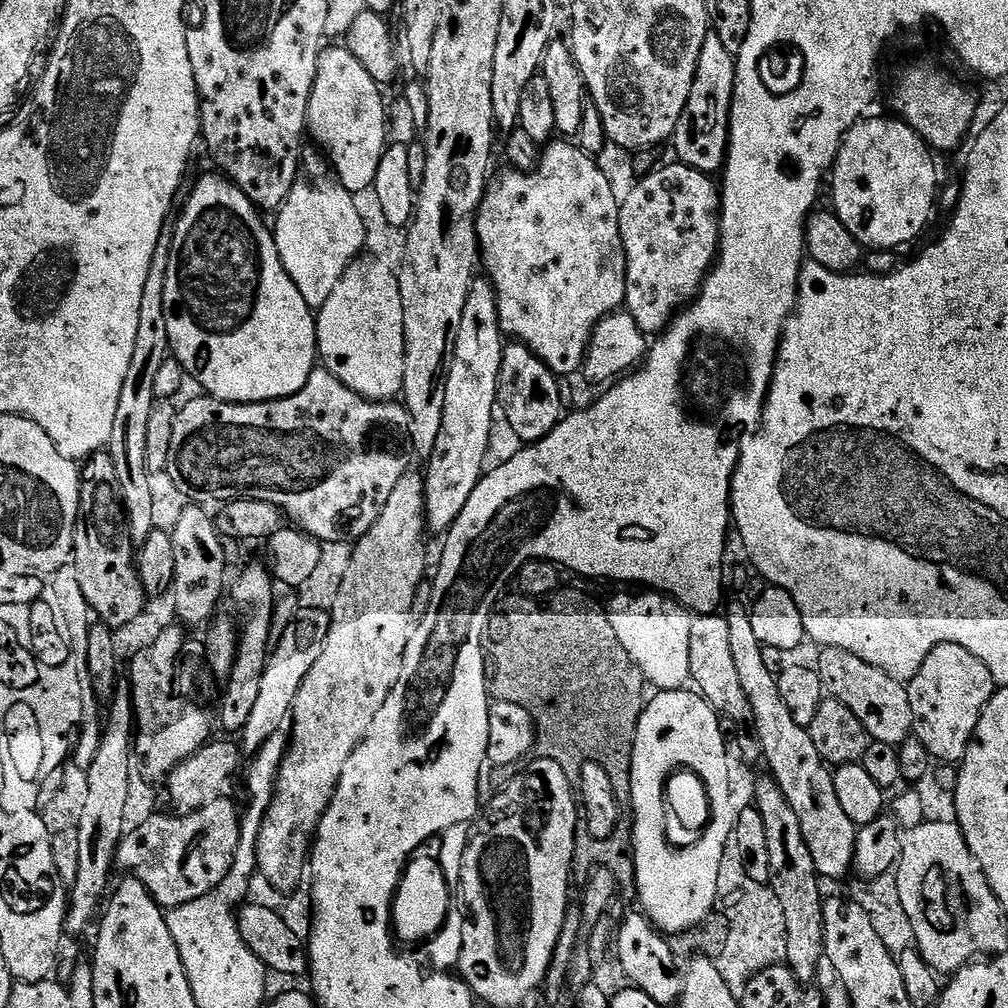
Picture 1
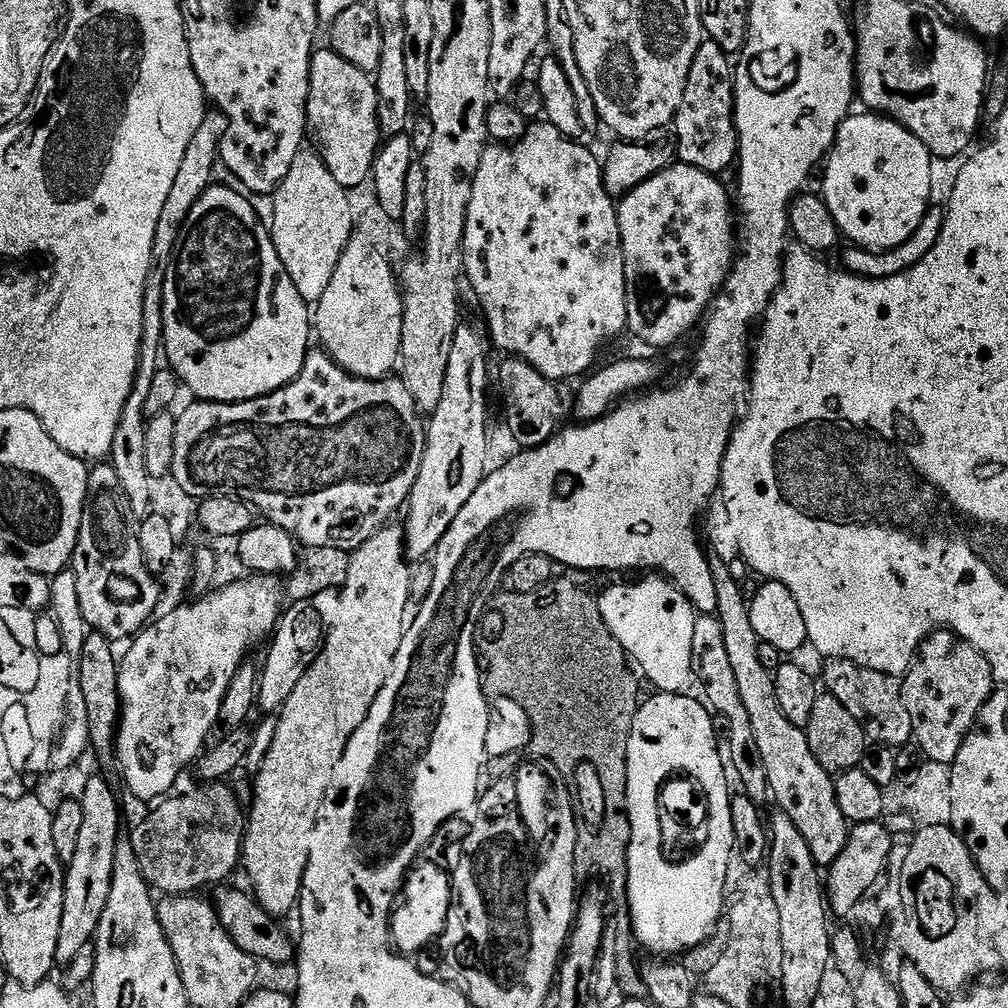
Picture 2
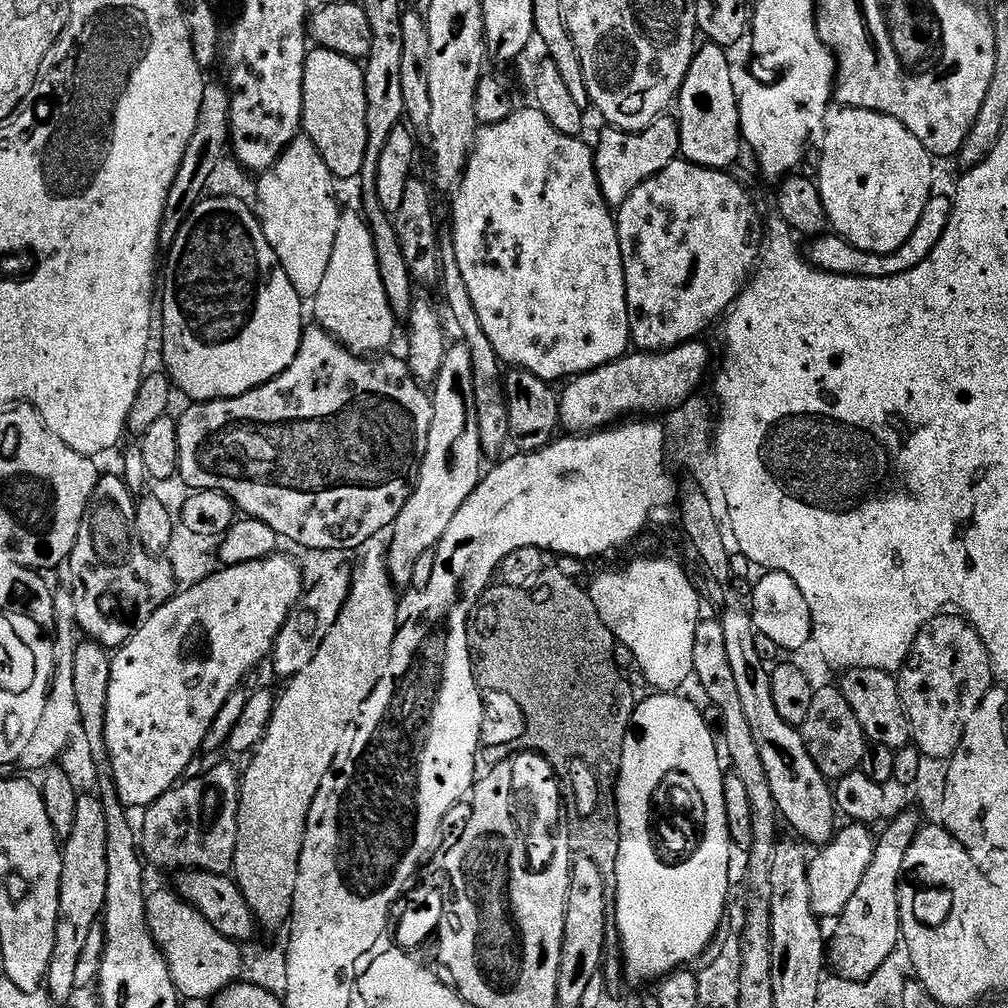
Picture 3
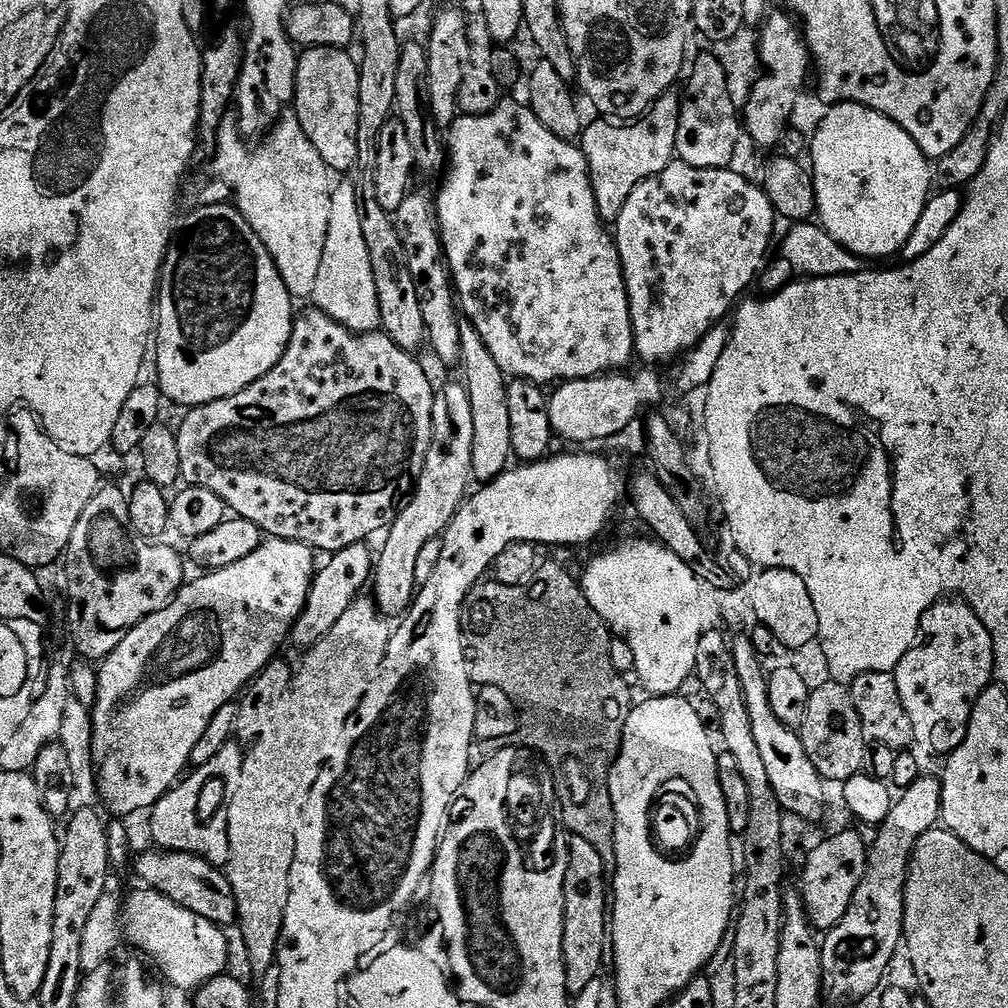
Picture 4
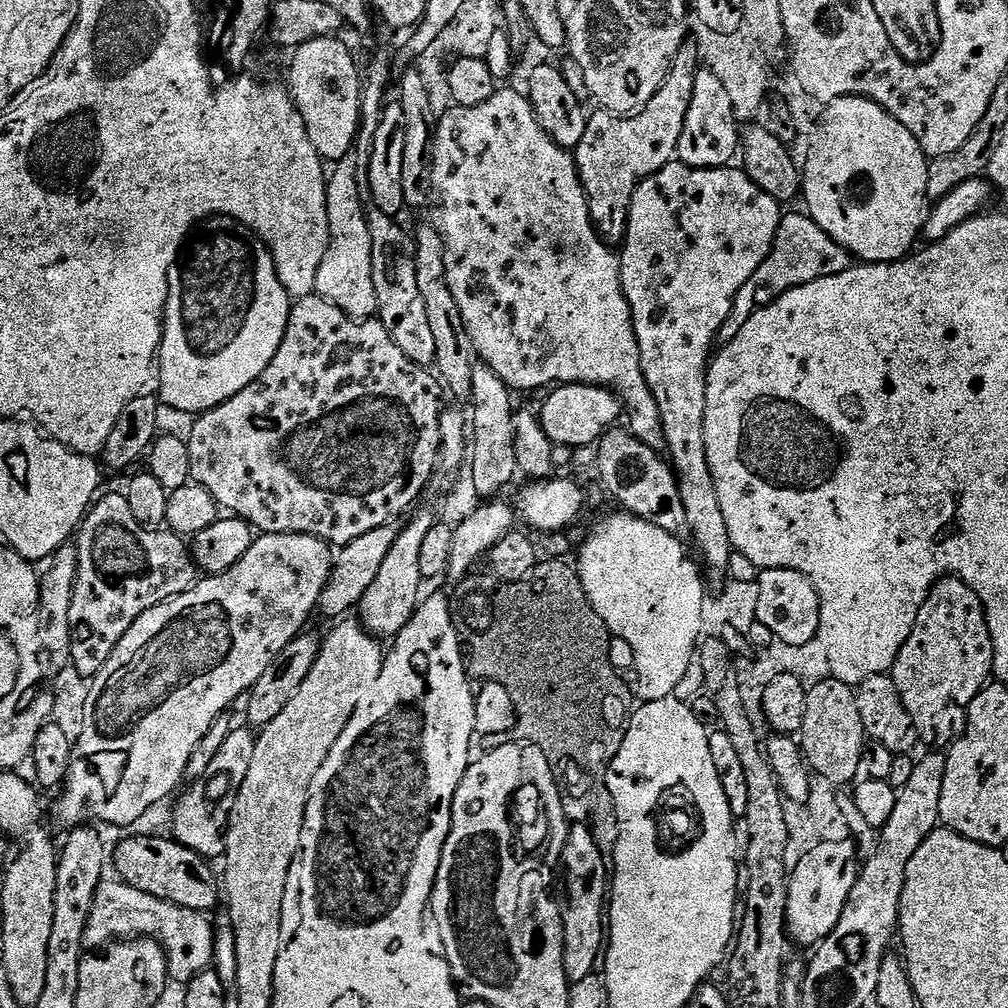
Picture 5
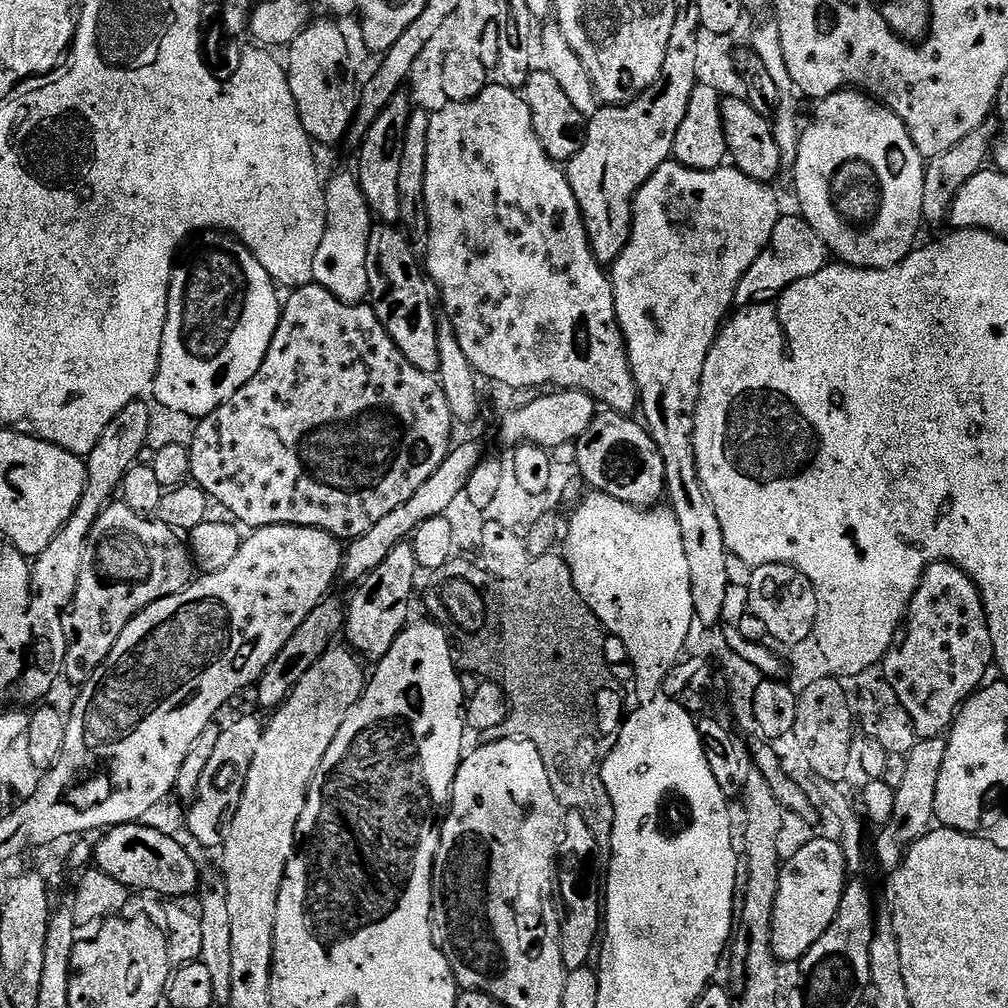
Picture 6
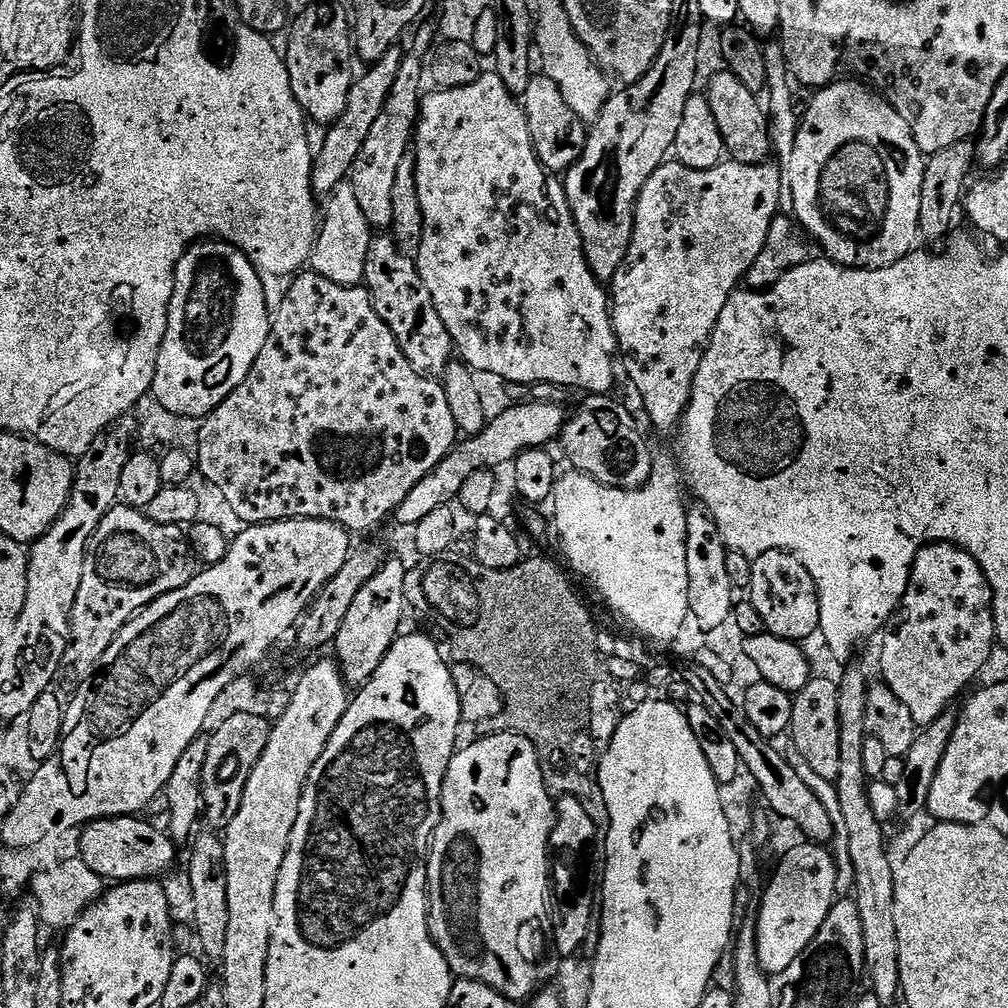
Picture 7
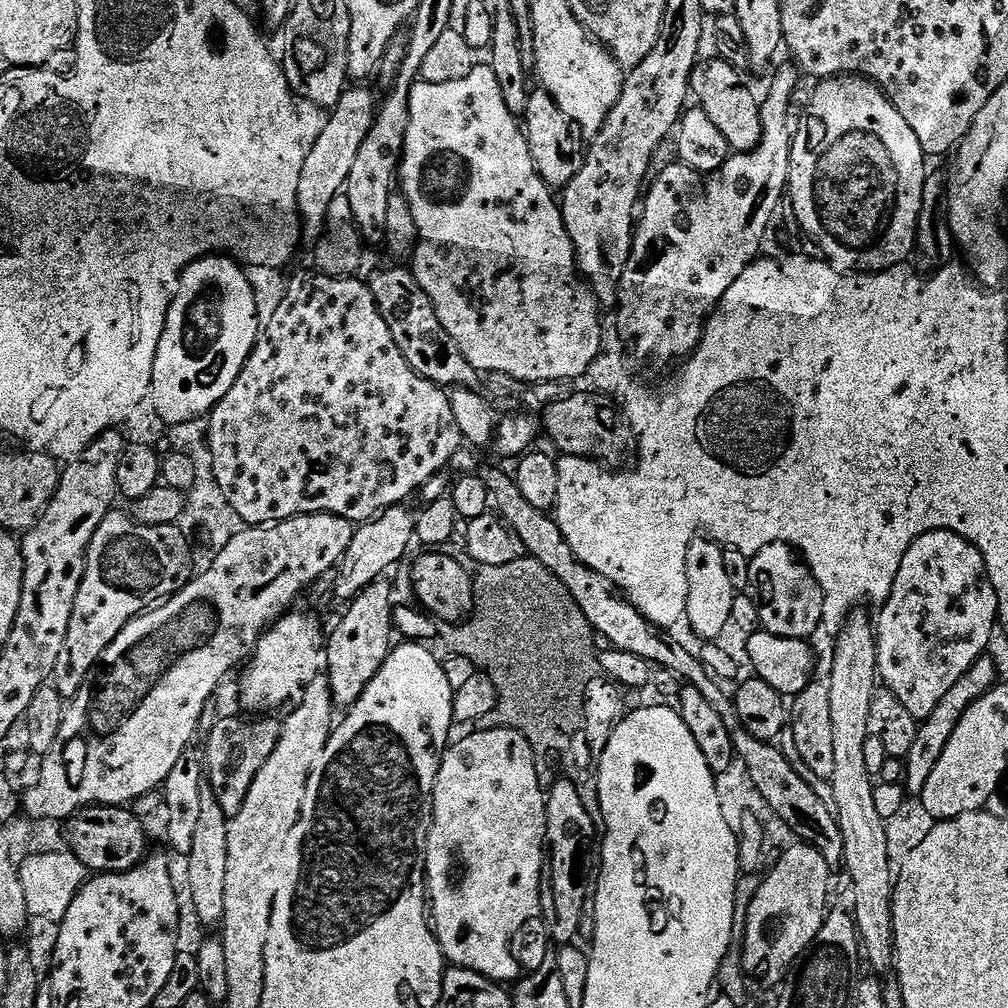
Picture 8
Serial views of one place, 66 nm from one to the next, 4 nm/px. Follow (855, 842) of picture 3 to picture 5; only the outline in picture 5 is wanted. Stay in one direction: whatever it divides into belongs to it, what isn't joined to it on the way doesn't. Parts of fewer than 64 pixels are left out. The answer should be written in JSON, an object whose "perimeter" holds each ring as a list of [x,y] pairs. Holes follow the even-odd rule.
{"perimeter":[[[851,839],[842,842],[822,842],[796,862],[788,878],[788,901],[786,902],[786,932],[796,944],[815,946],[827,938],[838,926],[842,910],[854,890],[858,875],[856,848]]]}

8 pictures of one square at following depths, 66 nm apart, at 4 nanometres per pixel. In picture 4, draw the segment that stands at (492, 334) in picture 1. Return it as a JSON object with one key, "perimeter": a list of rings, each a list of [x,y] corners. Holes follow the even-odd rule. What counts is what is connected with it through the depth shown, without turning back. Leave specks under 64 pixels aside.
{"perimeter":[[[463,383],[448,384],[444,388],[442,395],[436,401],[436,409],[432,411],[432,445],[426,454],[424,469],[420,479],[416,481],[416,490],[412,493],[407,504],[400,509],[391,528],[387,529],[386,537],[388,541],[384,544],[384,549],[378,552],[378,559],[374,564],[374,599],[376,607],[385,614],[392,612],[407,613],[412,607],[413,600],[416,599],[418,591],[418,580],[416,584],[416,571],[420,568],[420,555],[424,552],[424,547],[432,539],[439,537],[448,528],[449,522],[456,516],[460,505],[464,503],[469,495],[470,487],[468,483],[473,483],[472,459],[474,453],[474,417],[473,407],[470,402],[470,394]]]}

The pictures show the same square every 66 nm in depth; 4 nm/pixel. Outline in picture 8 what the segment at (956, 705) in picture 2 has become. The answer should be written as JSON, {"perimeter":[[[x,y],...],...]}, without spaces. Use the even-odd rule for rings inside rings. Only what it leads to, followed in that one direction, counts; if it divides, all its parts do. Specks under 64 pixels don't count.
{"perimeter":[[[934,530],[922,534],[912,543],[910,550],[906,550],[906,554],[902,558],[902,566],[898,568],[898,578],[894,580],[894,586],[879,612],[880,620],[878,616],[874,624],[879,679],[882,681],[883,687],[889,688],[898,698],[898,702],[902,702],[902,706],[906,706],[906,710],[910,710],[910,714],[914,714],[917,722],[923,722],[927,716],[934,714],[934,706],[938,706],[938,702],[942,702],[942,698],[948,693],[950,686],[954,686],[954,682],[958,682],[958,678],[962,678],[962,674],[966,674],[966,670],[970,670],[970,666],[974,666],[974,662],[979,656],[985,655],[989,651],[989,644],[998,628],[1000,607],[996,591],[988,577],[988,567],[980,550],[958,534],[946,530]]]}

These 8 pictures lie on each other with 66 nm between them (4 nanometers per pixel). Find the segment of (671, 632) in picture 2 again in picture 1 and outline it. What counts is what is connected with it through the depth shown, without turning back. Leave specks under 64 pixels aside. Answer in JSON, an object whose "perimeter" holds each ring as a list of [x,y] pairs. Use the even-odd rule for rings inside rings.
{"perimeter":[[[655,590],[643,593],[645,596],[616,596],[606,611],[622,650],[638,666],[645,681],[653,684],[653,689],[661,692],[674,692],[683,689],[691,681],[690,674],[690,626],[693,617],[687,608],[670,596]]]}

